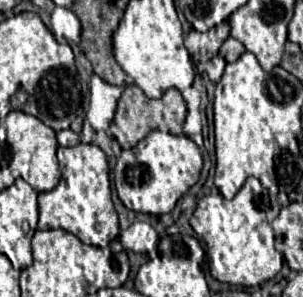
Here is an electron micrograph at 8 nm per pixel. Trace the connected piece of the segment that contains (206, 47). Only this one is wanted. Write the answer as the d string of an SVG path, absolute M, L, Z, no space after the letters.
M226 22L222 26L212 28L206 34L198 34L196 30L192 30L186 38L186 48L188 48L194 62L206 62L220 50L220 44L226 36L228 36Z

